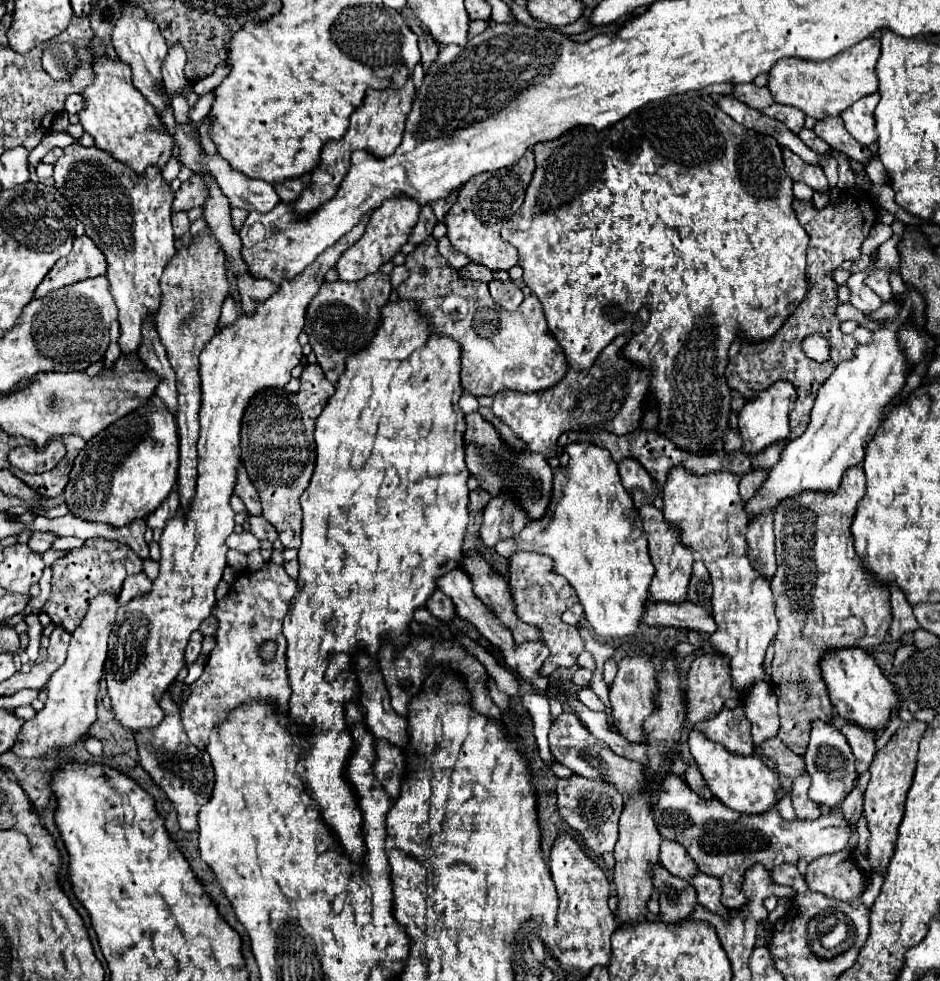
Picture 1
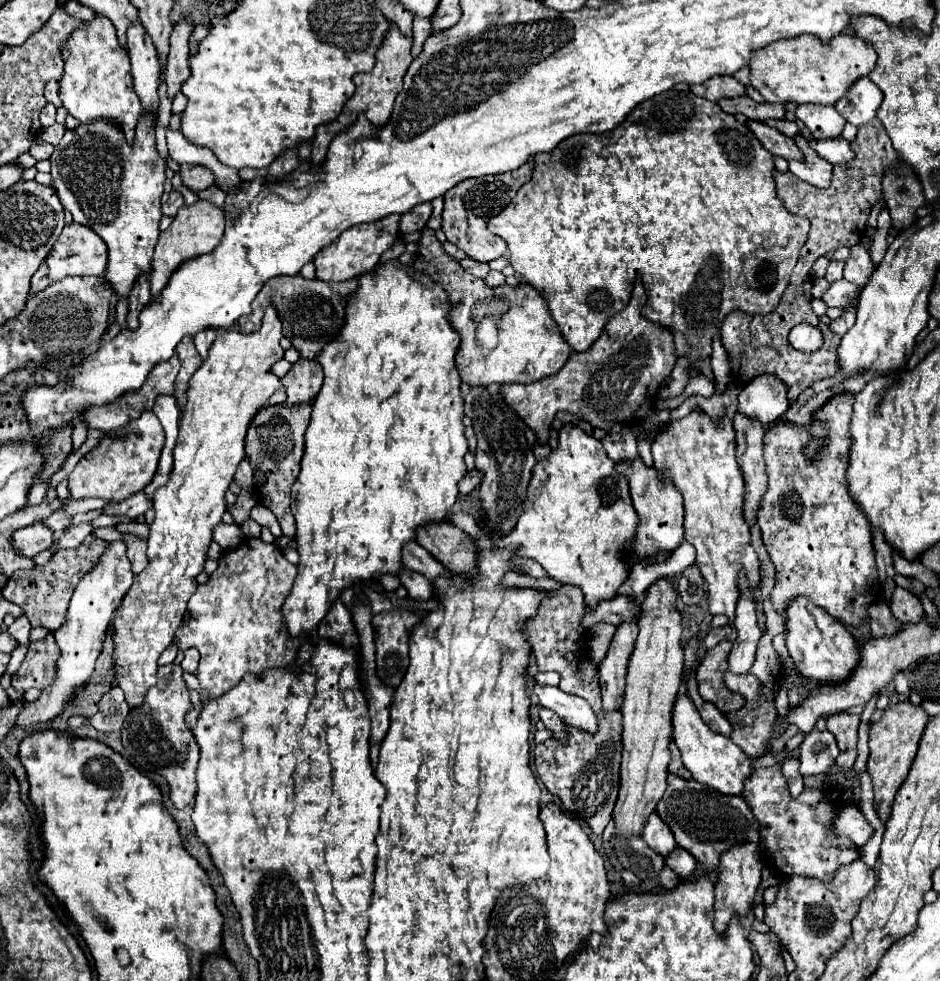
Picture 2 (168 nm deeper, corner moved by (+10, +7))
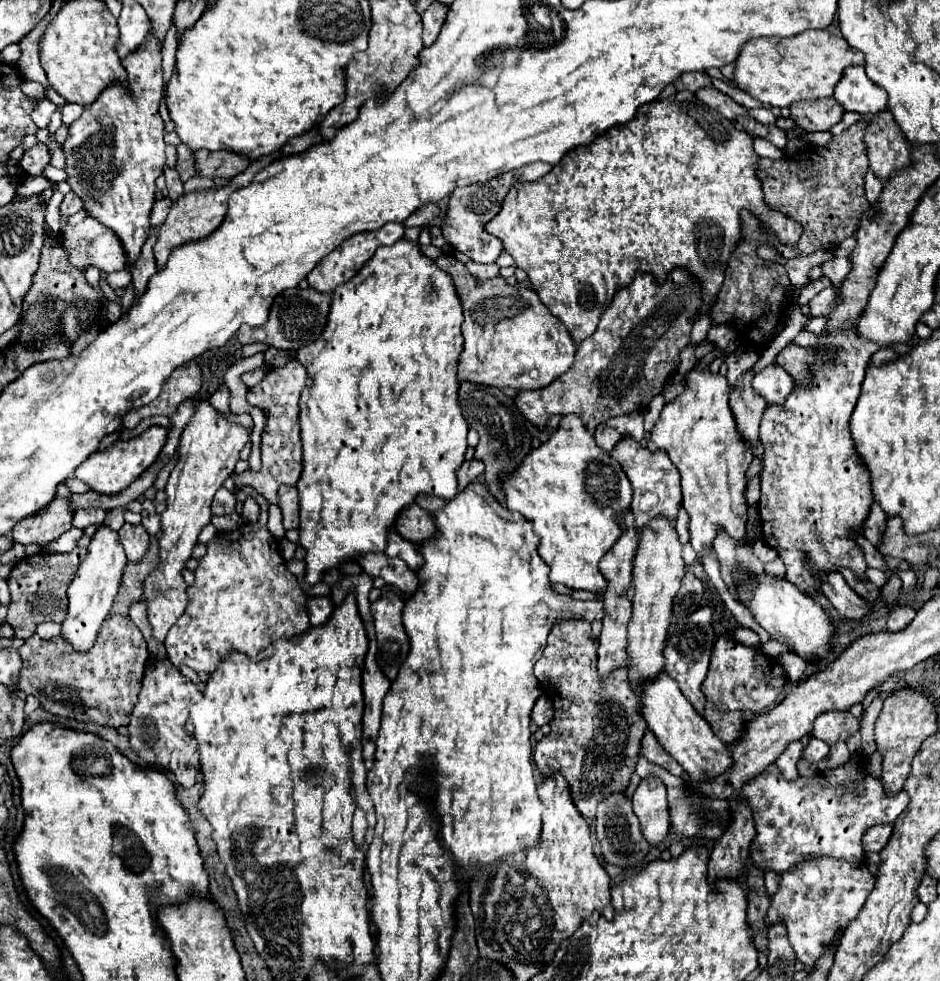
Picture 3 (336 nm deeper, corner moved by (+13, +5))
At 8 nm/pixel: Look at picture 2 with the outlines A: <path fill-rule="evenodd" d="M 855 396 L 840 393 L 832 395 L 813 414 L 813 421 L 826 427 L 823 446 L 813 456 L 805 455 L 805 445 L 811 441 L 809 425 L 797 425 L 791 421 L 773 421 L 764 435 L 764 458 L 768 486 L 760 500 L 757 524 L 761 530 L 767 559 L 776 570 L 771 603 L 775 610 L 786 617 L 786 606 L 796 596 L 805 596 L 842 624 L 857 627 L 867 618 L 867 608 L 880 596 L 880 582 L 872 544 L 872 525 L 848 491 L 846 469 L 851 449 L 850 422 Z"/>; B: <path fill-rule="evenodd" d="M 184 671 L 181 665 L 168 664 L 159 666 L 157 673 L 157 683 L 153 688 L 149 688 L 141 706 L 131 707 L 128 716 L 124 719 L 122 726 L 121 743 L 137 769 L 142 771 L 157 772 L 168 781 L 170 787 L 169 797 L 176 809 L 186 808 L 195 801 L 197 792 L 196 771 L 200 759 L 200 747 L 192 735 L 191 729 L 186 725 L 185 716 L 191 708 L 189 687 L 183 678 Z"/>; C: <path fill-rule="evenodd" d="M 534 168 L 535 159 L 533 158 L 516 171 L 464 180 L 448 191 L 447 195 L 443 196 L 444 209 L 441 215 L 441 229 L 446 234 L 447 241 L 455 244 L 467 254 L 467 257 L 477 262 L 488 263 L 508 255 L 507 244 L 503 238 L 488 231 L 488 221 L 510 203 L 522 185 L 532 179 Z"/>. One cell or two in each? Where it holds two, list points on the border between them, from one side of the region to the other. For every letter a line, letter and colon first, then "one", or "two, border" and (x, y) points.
A: one
B: one
C: one

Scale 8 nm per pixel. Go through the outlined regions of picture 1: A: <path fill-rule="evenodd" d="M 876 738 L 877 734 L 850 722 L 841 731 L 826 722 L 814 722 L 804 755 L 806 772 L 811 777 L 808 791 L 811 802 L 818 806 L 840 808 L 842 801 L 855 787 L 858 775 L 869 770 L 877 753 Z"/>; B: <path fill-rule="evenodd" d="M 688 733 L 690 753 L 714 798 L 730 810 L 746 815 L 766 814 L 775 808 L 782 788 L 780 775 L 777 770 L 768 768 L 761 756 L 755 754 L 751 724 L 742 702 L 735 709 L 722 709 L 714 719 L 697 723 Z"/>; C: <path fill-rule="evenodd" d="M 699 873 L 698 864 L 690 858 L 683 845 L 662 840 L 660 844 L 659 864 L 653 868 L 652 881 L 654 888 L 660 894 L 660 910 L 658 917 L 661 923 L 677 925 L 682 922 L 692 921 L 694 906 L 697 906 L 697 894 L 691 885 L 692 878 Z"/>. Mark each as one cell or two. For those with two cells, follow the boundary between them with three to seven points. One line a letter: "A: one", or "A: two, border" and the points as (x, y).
A: two, border (841, 731), (853, 753), (855, 769), (859, 773)
B: two, border (693, 730), (701, 732), (708, 738), (720, 743), (731, 753), (742, 755), (754, 754)
C: two, border (659, 864), (671, 874), (690, 883)

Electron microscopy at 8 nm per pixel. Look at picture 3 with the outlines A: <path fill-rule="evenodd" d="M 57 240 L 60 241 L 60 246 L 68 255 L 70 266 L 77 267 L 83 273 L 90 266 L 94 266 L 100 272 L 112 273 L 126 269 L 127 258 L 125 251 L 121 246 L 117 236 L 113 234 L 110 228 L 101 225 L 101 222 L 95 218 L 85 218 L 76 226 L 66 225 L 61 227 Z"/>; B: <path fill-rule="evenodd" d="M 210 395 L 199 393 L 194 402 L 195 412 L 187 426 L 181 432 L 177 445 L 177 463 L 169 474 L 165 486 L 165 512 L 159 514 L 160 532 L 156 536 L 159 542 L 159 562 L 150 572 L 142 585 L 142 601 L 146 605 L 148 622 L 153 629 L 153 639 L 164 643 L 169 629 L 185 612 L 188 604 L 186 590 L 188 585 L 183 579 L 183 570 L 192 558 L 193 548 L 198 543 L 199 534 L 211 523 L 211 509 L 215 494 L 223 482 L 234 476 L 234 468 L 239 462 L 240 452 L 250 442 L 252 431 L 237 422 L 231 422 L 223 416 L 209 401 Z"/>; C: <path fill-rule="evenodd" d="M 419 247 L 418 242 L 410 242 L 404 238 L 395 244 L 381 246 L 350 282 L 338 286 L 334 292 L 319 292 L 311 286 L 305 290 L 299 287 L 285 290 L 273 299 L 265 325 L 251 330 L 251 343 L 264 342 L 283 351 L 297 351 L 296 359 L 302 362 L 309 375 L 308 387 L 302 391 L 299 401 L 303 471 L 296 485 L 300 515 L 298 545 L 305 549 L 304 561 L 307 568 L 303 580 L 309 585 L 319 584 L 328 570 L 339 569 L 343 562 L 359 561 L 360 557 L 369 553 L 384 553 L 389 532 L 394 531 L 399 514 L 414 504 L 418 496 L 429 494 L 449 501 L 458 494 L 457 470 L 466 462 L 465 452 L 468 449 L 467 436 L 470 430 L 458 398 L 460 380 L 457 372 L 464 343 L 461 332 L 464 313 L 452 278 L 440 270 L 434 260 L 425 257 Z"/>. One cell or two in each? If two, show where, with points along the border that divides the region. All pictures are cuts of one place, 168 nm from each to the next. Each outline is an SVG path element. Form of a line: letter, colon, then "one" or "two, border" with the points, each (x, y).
A: one
B: one
C: two, border (332, 292), (326, 324), (320, 336), (297, 351)

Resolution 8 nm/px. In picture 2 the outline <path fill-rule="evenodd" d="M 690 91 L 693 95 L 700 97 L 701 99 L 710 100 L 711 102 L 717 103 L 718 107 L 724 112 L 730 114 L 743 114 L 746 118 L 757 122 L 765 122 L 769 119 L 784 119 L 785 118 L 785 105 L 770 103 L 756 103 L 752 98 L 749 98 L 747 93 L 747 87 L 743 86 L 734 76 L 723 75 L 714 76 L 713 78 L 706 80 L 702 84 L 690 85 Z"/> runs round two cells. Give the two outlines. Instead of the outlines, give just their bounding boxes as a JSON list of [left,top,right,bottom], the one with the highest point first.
[[689,75,747,103],[717,95,785,122]]

